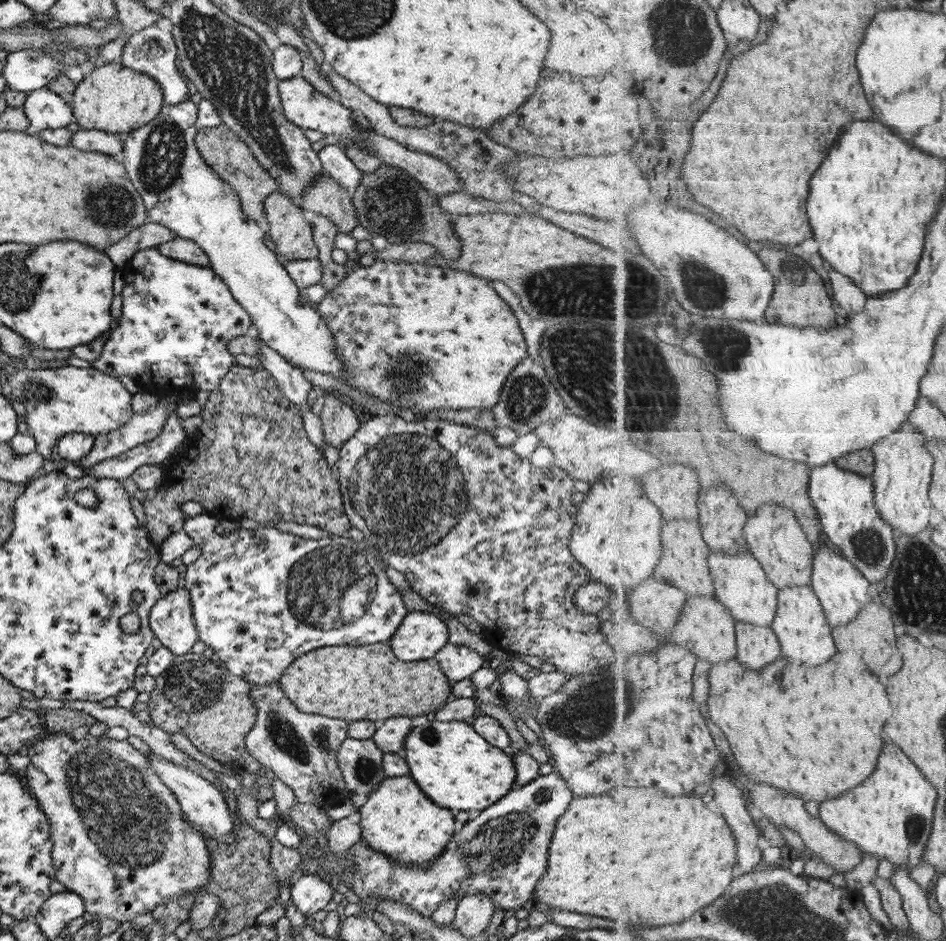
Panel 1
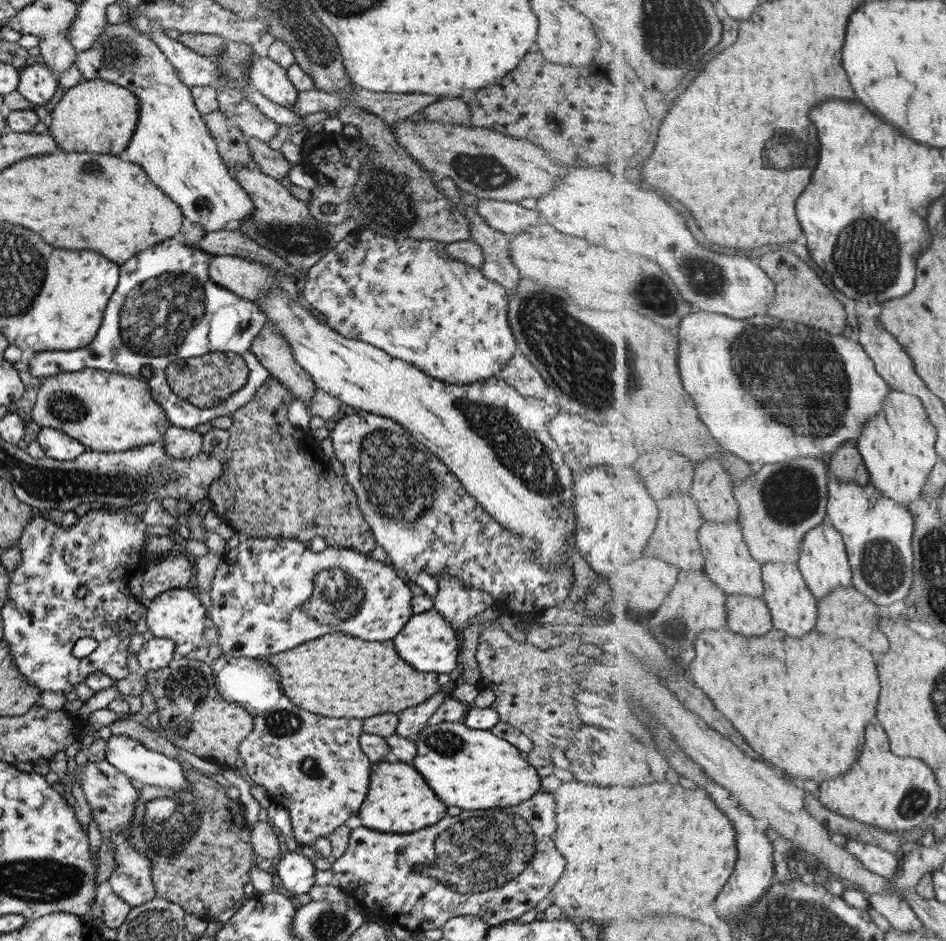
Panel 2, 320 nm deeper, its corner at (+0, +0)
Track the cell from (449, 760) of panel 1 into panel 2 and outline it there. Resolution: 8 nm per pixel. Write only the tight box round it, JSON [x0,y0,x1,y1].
[411,721,541,810]

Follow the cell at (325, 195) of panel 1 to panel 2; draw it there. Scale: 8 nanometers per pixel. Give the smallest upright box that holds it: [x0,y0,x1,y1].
[245,137,295,180]

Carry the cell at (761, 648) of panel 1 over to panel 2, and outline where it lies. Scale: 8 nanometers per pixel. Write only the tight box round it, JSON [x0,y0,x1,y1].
[728,595,775,636]

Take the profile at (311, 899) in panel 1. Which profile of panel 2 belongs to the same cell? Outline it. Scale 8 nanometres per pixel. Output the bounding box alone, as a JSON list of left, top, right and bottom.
[277,851,315,895]

